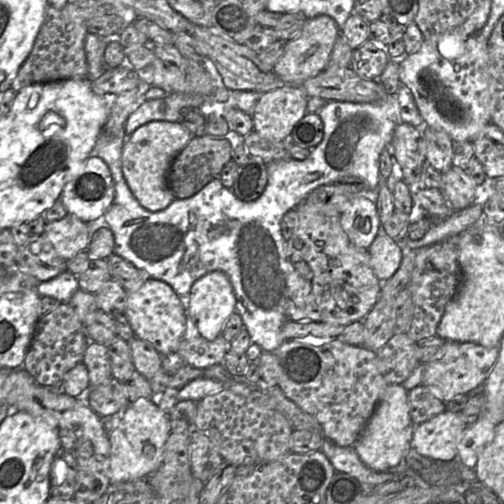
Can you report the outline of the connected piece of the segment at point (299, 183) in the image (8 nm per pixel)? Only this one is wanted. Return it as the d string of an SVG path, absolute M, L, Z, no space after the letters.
M386 94L385 96L375 102L350 102L350 101L327 101L327 103L318 112L324 125L324 136L322 141L312 149L311 154L305 160L295 160L293 158L278 160L267 164L268 182L261 194L261 196L255 201L243 202L236 198L231 189L224 187L218 178L213 179L207 185L205 185L195 195L186 199L174 199L172 203L165 209L157 212L150 212L143 208L137 199L129 189L122 172L122 150L124 142L121 142L119 135L116 135L112 141L107 144L101 145L97 151L95 147L92 151L92 156L99 156L109 167L113 181L114 181L114 199L104 215L105 225L111 229L114 235L114 254L124 258L125 260L132 263L136 268L141 270L147 277L161 280L170 285L173 290L182 298L186 298L189 295L193 283L204 276L205 274L212 271L224 272L232 285L235 297L236 297L236 312L241 316L244 327L250 335L252 343L260 346L263 352L275 352L279 346L285 341L285 335L283 333L283 324L287 320L285 314L285 295L286 295L286 283L285 283L285 244L281 232L281 220L285 213L296 207L303 202L308 195L316 188L334 183L362 183L369 190L376 191L380 184L380 154L384 148L391 144L393 139L394 131L397 125L402 123L400 106L398 102L398 94Z

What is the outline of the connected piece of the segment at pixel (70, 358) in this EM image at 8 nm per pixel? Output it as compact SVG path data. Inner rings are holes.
M60 303L54 310L42 315L37 324L22 367L46 387L60 387L66 372L81 363L90 340L85 326L69 303Z

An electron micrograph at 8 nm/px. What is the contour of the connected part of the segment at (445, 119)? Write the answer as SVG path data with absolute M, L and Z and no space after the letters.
M477 32L466 40L465 52L455 59L444 58L437 49L439 37L423 39L419 49L401 58L399 77L401 84L408 87L417 108L428 127L446 132L454 143L472 141L490 122L494 112L494 80L490 75L488 39Z

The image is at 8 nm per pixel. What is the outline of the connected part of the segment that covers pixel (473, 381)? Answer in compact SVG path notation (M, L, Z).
M446 341L430 361L425 364L422 384L447 403L458 395L466 394L485 383L499 356L499 346L484 347L473 342Z

